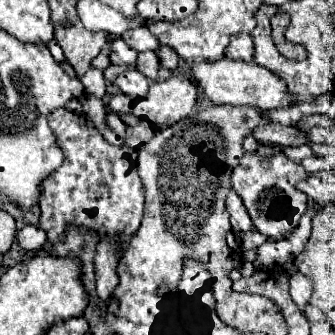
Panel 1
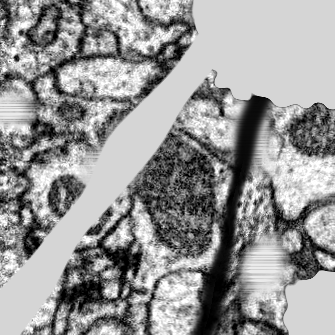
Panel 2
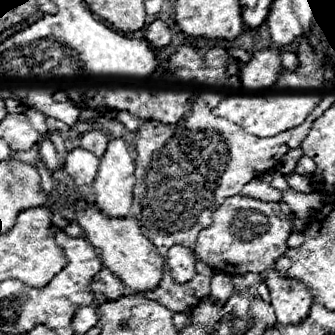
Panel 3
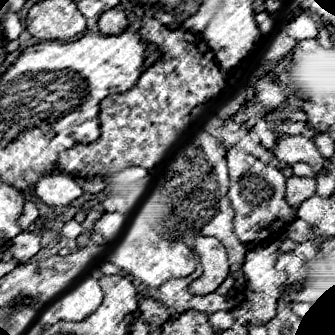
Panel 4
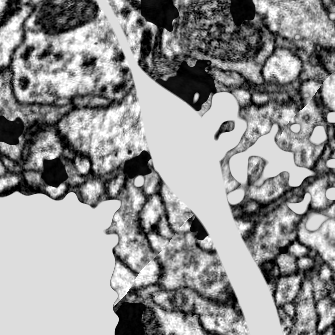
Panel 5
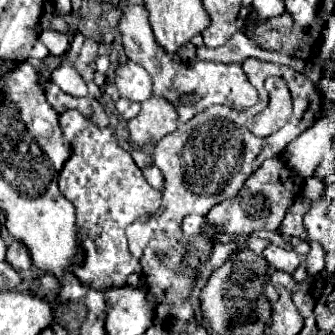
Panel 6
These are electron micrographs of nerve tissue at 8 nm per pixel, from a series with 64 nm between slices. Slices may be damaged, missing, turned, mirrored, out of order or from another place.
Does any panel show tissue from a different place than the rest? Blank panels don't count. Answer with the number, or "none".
5

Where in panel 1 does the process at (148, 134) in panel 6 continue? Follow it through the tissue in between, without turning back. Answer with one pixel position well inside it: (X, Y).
(167, 102)

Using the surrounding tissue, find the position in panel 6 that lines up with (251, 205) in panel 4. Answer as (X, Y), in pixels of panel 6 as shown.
(266, 187)

